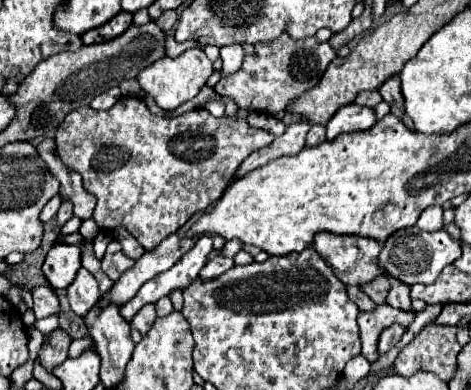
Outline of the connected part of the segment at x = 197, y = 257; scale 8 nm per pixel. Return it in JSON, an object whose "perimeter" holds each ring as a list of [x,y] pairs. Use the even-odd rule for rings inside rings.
{"perimeter":[[[203,236],[195,242],[195,246],[183,256],[179,258],[179,262],[169,268],[167,272],[159,274],[157,278],[145,282],[139,292],[135,294],[135,298],[131,298],[127,304],[123,304],[121,316],[131,322],[131,318],[145,306],[145,304],[155,304],[159,298],[169,296],[173,290],[185,290],[197,276],[199,270],[205,266],[207,256],[213,252],[213,240]]]}

